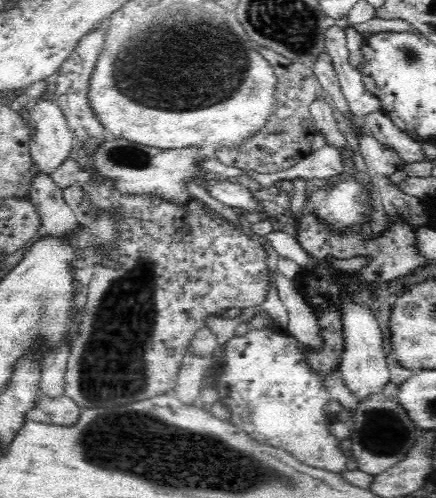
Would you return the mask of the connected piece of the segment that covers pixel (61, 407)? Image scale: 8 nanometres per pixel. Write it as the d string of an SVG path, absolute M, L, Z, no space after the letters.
M66 393L59 394L55 397L48 395L40 395L37 398L36 404L33 406L34 410L27 412L27 418L32 420L32 412L42 412L44 416L50 418L50 422L56 422L58 425L70 426L77 423L79 419L81 408L66 395Z

